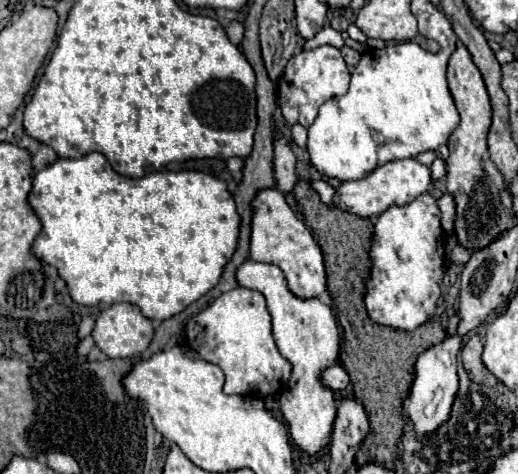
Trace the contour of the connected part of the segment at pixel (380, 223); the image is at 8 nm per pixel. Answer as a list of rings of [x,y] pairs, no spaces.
[[[430,193],[420,195],[408,205],[390,207],[378,217],[370,249],[374,265],[364,299],[368,315],[376,323],[414,331],[418,325],[432,319],[444,277],[442,233],[438,201]]]

